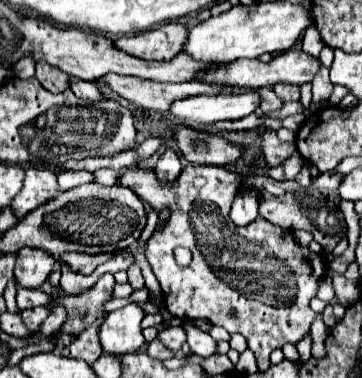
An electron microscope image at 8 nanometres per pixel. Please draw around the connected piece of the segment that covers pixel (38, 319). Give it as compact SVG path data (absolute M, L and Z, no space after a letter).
M34 307L34 309L24 309L22 313L20 313L20 317L22 317L22 321L24 321L24 325L32 331L32 333L36 333L38 329L40 329L40 325L42 325L42 321L48 317L48 309L44 309L44 307Z

